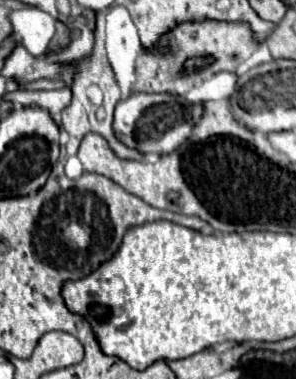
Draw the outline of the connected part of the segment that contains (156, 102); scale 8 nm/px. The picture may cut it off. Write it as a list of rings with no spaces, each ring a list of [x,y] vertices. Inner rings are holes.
[[[131,94],[115,106],[113,134],[125,146],[135,148],[141,154],[169,154],[187,140],[187,134],[191,134],[191,126],[199,120],[201,112],[201,104],[183,102],[173,94]]]

